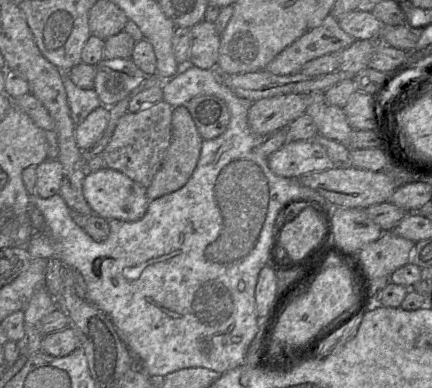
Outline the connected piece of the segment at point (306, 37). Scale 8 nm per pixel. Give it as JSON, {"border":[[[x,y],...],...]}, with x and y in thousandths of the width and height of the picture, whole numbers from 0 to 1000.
{"border":[[[762,36],[736,70],[711,80],[653,129],[611,180],[650,196],[683,191],[711,160],[787,134],[822,106],[822,98],[792,77],[782,49]]]}

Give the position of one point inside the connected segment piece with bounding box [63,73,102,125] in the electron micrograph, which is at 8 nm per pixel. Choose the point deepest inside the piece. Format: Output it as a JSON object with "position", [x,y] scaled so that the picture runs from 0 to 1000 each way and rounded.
{"position":[190,263]}

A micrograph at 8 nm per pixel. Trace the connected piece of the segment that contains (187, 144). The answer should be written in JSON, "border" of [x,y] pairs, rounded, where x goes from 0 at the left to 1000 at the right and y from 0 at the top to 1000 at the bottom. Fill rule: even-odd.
{"border":[[[412,273],[400,278],[394,374],[370,436],[350,474],[338,485],[338,503],[347,518],[405,495],[433,472],[456,428],[470,363],[433,276]]]}

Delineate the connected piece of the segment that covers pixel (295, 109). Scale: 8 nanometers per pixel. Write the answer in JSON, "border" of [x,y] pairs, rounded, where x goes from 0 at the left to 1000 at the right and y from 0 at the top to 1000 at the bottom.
{"border":[[[664,242],[586,263],[574,289],[574,320],[595,351],[660,332],[708,291],[718,242]]]}

